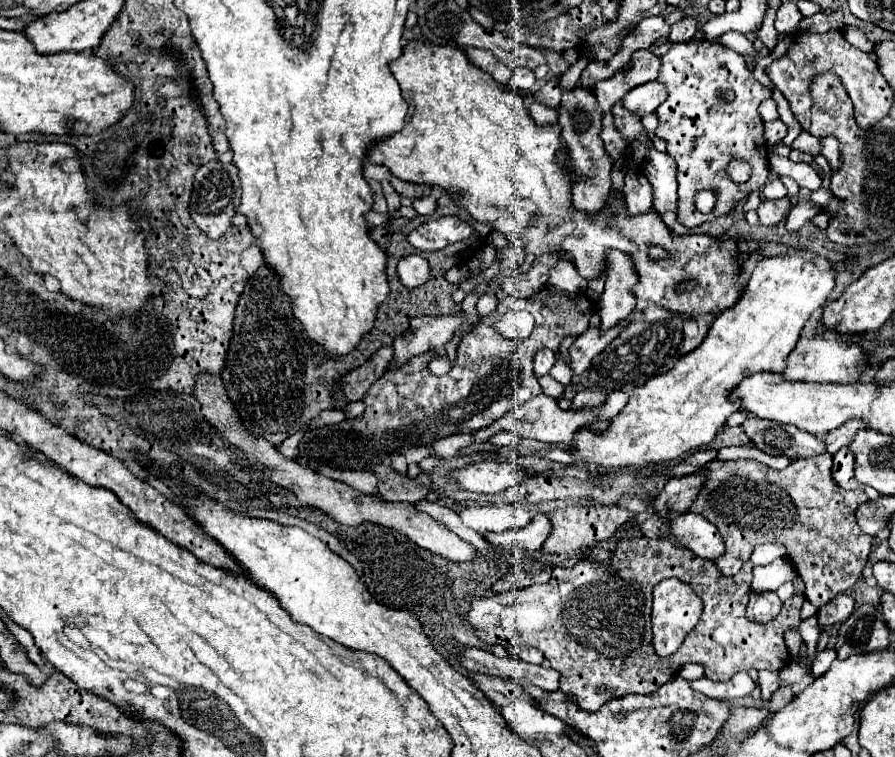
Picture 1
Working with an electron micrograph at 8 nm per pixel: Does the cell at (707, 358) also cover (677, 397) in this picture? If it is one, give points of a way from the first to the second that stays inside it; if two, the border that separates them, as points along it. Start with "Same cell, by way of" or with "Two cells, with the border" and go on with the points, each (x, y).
Same cell, by way of (693, 382)

